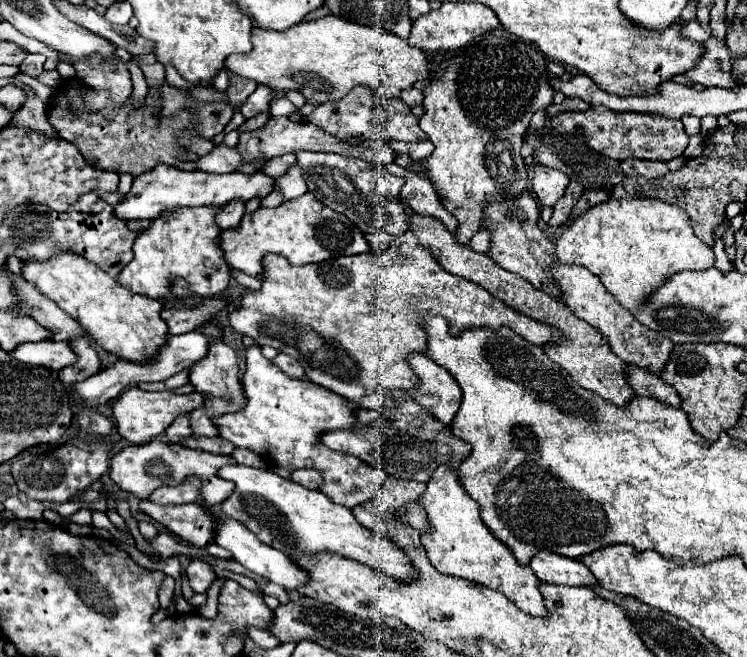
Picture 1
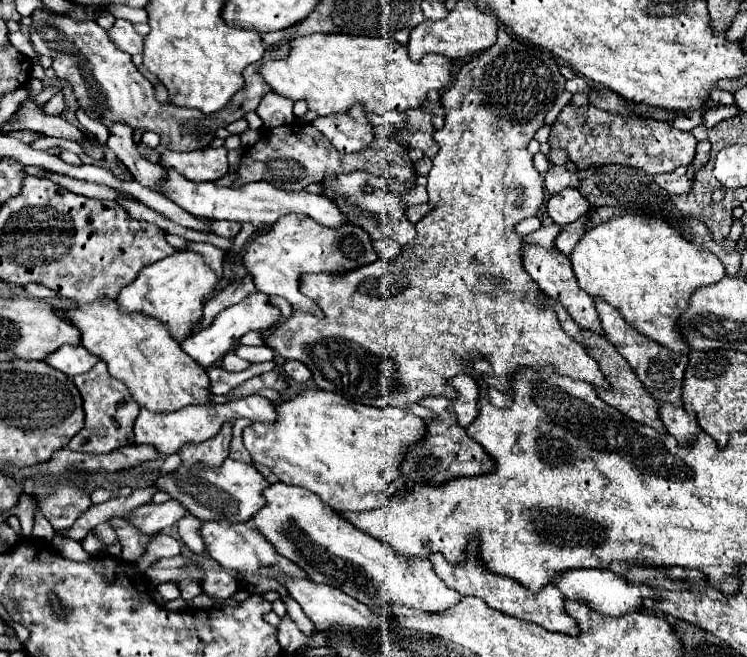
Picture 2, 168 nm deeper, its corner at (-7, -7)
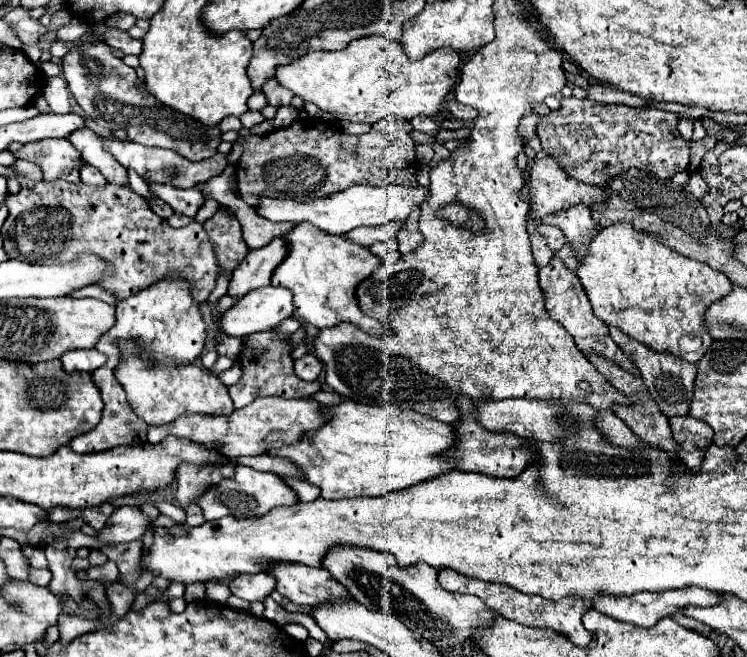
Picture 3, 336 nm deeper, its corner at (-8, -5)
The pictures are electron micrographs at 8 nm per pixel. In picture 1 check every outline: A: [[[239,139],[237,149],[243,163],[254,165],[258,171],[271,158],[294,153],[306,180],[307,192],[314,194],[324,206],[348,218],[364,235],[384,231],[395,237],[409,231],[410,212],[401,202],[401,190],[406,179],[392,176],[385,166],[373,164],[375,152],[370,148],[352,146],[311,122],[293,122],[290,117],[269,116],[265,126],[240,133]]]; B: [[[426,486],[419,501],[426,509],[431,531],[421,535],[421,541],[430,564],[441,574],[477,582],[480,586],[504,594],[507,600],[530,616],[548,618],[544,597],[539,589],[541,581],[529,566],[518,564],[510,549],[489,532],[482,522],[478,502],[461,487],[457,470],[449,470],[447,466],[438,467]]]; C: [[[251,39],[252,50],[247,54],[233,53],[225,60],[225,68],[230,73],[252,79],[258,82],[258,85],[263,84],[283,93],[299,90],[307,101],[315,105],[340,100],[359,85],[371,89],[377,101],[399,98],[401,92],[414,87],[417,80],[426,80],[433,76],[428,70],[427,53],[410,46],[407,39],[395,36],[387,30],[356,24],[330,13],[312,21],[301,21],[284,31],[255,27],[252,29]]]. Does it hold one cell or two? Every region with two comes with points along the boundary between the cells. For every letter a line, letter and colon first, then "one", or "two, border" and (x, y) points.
A: two, border (294, 153), (300, 149), (327, 151), (371, 162)
B: one
C: one

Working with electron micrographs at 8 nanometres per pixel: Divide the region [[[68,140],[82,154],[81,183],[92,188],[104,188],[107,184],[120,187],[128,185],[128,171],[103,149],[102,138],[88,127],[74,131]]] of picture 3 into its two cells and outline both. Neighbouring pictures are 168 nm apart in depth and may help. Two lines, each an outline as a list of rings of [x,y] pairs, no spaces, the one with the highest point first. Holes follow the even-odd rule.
[[[88,127],[74,131],[68,140],[82,154],[82,160],[89,163],[104,175],[108,184],[117,184],[120,187],[128,185],[128,171],[103,149],[102,138]]]
[[[87,162],[81,166],[80,176],[81,183],[89,185],[92,188],[104,188],[108,184],[104,175],[96,167],[89,165]]]

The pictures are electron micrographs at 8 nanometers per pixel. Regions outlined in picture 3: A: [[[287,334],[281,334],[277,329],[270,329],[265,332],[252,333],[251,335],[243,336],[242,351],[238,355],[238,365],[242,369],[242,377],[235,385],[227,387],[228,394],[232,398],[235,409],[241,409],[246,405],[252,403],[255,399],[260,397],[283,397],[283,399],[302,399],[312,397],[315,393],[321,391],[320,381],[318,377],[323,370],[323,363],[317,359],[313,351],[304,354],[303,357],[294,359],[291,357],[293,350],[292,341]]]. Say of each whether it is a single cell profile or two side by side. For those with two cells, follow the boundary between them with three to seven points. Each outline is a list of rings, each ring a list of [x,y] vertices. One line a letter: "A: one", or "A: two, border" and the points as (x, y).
A: two, border (295, 360), (293, 371), (298, 377), (308, 381), (317, 380)

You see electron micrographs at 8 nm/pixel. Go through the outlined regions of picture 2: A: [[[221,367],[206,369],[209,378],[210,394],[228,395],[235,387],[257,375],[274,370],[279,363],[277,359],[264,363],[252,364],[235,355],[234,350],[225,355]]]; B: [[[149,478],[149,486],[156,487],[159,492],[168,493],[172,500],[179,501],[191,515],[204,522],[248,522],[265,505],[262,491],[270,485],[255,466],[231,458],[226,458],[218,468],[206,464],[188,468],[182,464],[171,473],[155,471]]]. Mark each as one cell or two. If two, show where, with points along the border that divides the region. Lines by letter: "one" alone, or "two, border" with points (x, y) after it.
A: two, border (252, 364), (240, 371), (226, 370), (220, 367)
B: one

